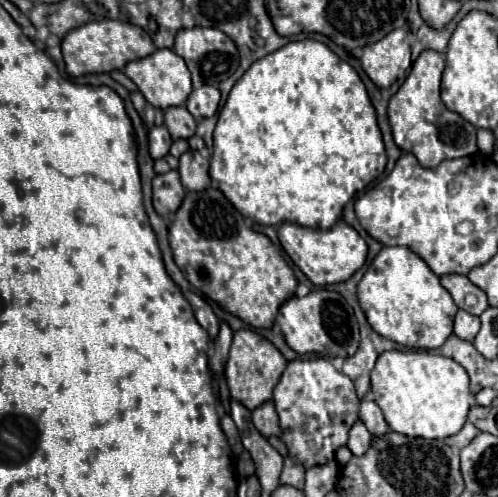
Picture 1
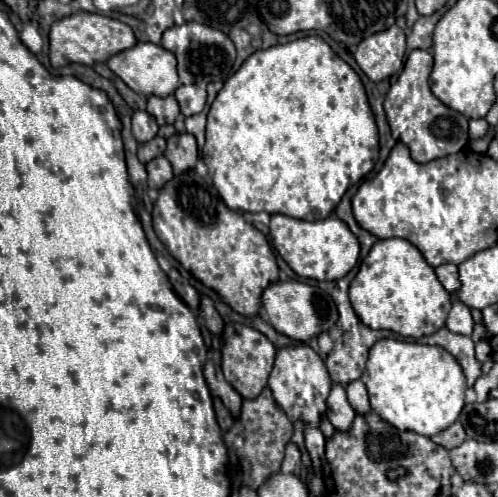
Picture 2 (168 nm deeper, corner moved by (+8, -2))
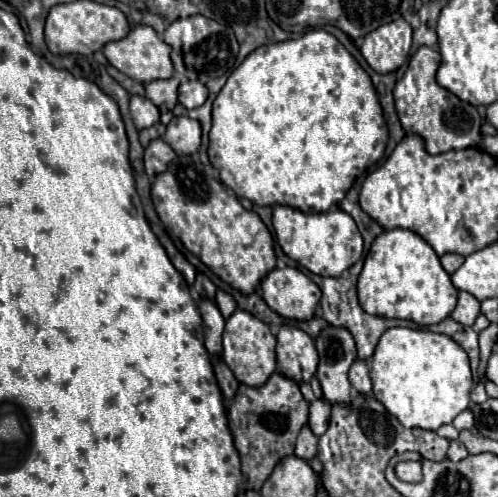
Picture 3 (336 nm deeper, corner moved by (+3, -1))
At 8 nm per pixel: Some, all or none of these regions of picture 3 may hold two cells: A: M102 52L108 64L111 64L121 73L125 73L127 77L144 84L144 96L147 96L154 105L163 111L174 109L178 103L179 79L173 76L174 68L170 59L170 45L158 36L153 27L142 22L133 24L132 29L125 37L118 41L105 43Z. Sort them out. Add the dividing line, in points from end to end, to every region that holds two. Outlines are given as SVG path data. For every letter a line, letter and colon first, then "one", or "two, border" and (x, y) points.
A: two, border (172, 76), (156, 78), (144, 84)

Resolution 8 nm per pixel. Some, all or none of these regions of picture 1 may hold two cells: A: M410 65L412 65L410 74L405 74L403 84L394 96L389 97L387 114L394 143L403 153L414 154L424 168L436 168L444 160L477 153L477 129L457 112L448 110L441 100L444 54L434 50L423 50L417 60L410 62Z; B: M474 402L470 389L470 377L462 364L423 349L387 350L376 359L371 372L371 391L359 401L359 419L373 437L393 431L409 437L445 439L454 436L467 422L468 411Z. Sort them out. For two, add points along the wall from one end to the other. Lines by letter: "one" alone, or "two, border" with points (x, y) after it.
A: one
B: two, border (371, 394), (373, 401), (382, 412), (389, 430)

